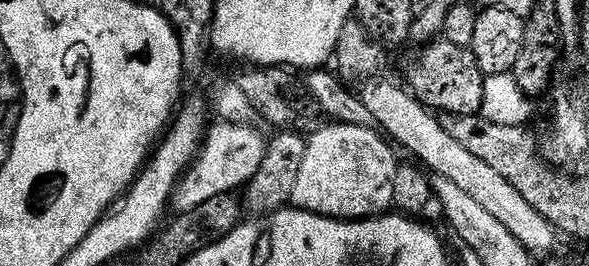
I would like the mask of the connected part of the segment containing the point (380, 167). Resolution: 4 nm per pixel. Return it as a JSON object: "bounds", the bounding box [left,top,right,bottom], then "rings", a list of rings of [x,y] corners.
{"bounds":[291,122,397,221],"rings":[[[336,122],[328,125],[328,128],[320,126],[306,137],[305,162],[297,170],[291,204],[303,212],[328,216],[331,220],[360,221],[384,215],[394,202],[397,161],[391,153],[392,145],[375,128]]]}

